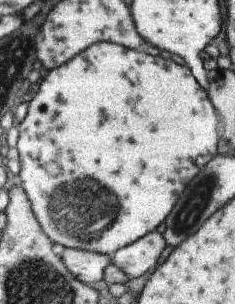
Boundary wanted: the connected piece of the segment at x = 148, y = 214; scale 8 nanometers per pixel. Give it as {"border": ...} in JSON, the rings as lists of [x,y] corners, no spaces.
{"border":[[[97,42],[55,68],[49,69],[45,77],[38,80],[37,93],[27,104],[27,113],[17,125],[16,150],[20,169],[20,187],[30,204],[43,234],[64,247],[83,249],[110,257],[116,250],[135,242],[144,234],[153,231],[165,220],[186,185],[197,172],[217,153],[219,127],[217,114],[204,91],[186,65],[176,64],[169,58],[162,58],[156,52],[137,52],[109,42]]]}

